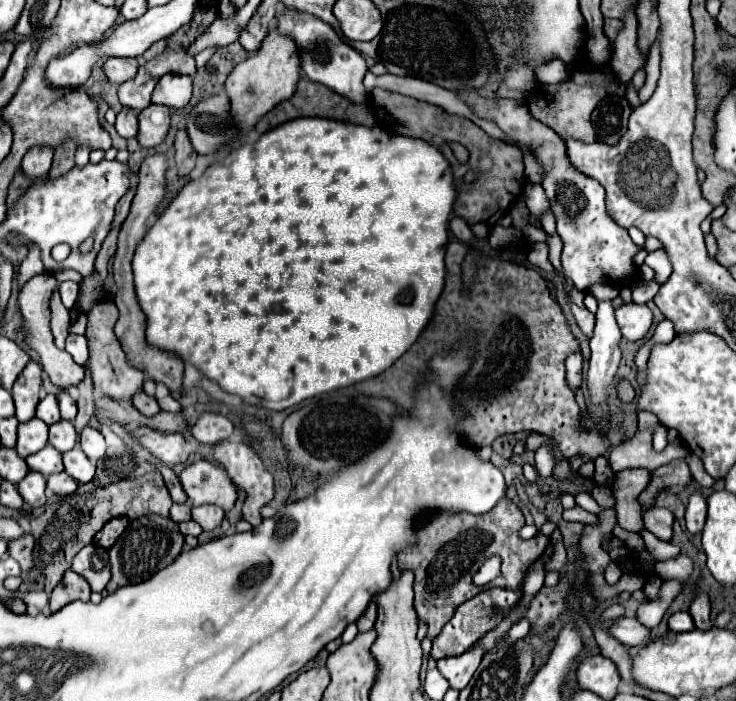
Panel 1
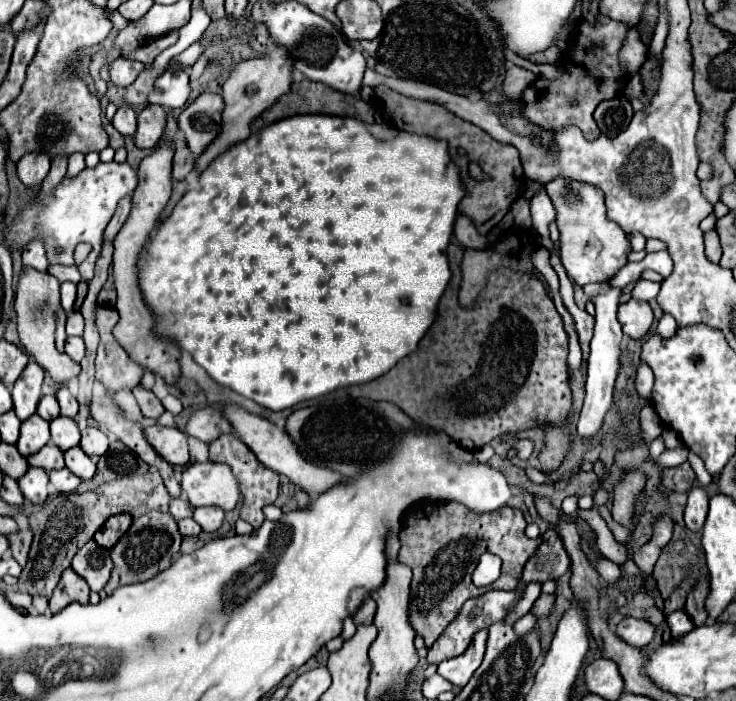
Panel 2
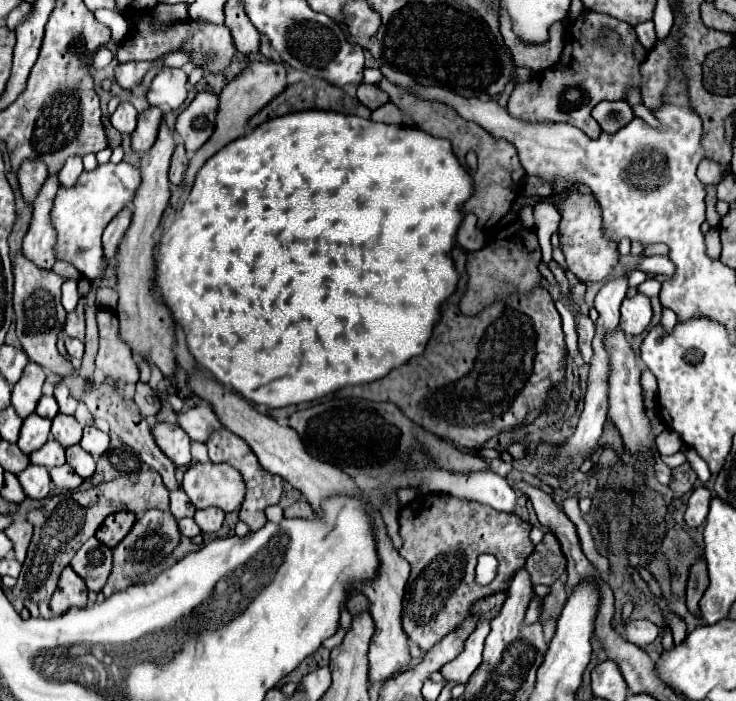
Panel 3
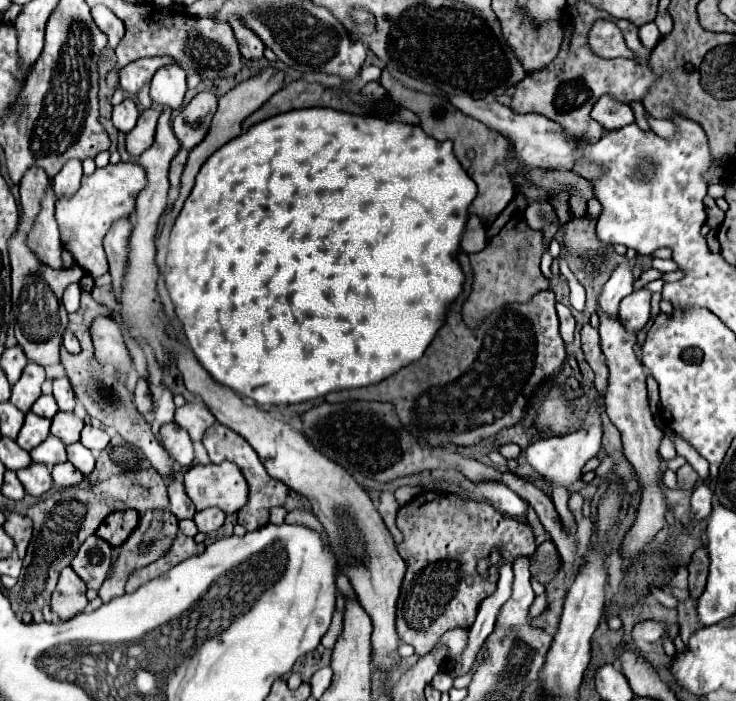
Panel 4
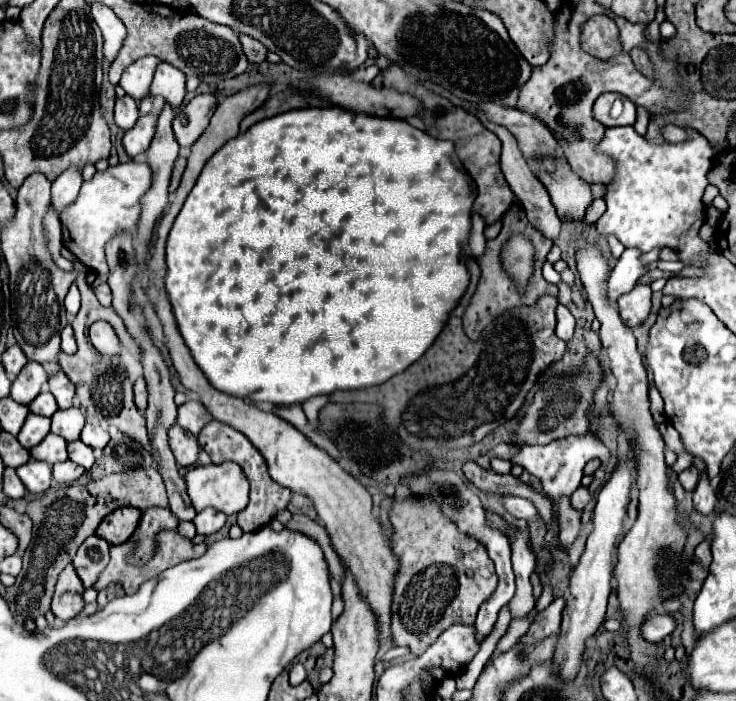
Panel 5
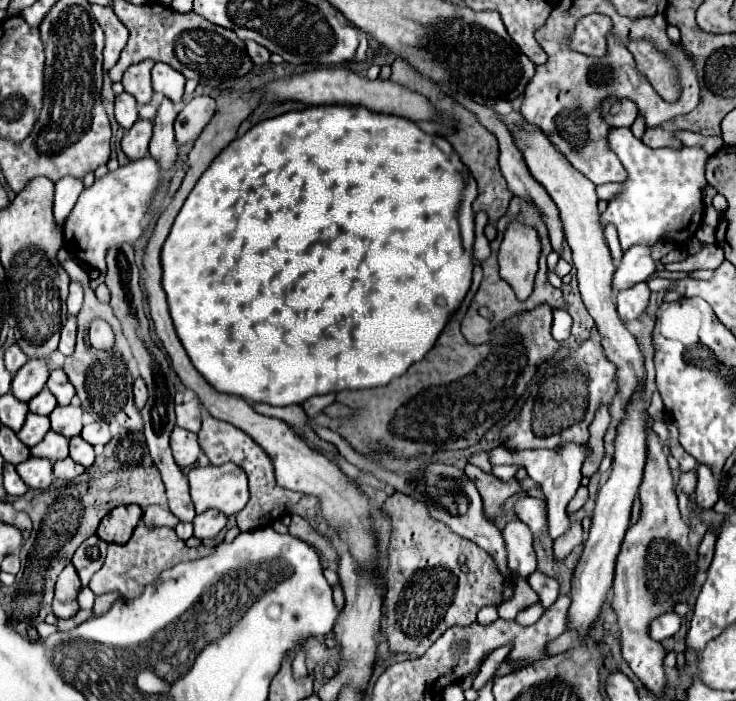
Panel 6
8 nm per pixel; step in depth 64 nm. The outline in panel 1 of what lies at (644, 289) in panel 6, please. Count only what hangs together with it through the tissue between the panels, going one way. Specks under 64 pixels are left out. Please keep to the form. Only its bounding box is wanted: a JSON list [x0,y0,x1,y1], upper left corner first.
[616,304,652,342]

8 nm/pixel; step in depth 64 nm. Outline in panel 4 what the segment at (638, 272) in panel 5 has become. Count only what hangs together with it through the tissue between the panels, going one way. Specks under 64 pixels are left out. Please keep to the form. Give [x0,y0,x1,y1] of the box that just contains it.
[598,250,636,316]

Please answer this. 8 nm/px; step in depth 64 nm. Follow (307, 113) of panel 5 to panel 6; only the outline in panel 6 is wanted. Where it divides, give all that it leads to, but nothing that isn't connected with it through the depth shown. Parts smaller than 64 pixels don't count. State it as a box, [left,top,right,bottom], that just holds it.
[160,104,476,406]

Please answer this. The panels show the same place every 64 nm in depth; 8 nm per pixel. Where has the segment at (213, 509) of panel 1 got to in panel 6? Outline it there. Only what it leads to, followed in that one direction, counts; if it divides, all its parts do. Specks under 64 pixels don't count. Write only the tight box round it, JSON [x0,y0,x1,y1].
[192,510,226,538]

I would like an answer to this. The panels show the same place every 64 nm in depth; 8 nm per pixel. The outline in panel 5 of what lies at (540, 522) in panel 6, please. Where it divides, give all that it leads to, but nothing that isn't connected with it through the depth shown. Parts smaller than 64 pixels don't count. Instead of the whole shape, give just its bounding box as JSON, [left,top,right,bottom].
[502,496,540,522]

